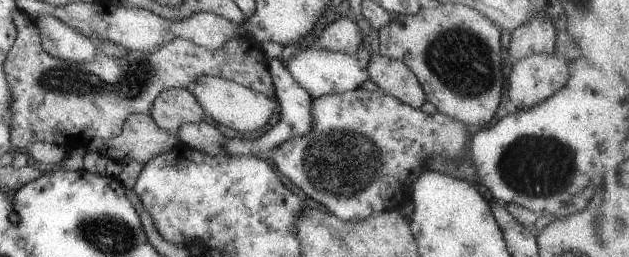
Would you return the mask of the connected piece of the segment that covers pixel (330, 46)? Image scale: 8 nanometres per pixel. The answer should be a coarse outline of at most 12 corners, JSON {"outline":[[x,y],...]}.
{"outline":[[341,16],[309,45],[353,53],[362,44],[353,16]]}

